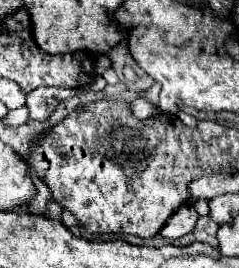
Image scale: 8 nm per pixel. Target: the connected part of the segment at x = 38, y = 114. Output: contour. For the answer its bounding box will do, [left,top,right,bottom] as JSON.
[26,87,80,121]

